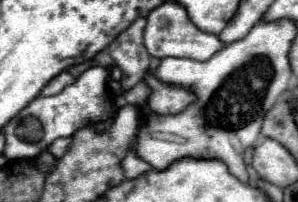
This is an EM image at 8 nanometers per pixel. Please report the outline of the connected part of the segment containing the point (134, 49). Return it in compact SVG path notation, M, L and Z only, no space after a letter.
M140 18L108 46L110 56L124 74L122 78L124 90L130 90L148 72L150 54L144 48L144 28L146 28L146 20Z

